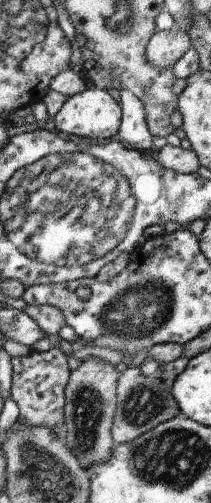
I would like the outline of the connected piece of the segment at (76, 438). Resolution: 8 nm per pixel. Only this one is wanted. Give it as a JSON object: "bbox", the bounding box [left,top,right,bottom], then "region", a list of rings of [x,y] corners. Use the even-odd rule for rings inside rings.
{"bbox":[62,357,119,472],"region":[[[87,357],[74,370],[70,370],[64,388],[62,437],[86,472],[90,464],[104,461],[113,448],[110,428],[116,409],[116,382],[119,375],[115,366],[98,357]]]}

